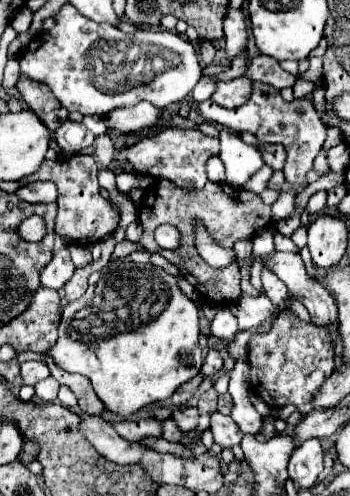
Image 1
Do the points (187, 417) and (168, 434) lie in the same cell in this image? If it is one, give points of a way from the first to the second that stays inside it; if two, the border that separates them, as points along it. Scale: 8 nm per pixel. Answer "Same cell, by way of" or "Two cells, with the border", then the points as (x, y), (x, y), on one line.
Two cells, with the border (173, 418), (176, 421), (176, 424), (178, 424), (178, 428), (180, 428), (182, 432), (186, 433)

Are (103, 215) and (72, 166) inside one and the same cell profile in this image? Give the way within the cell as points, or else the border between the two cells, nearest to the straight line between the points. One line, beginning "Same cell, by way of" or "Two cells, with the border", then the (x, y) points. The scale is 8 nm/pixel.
Same cell, by way of (89, 204), (87, 189)

